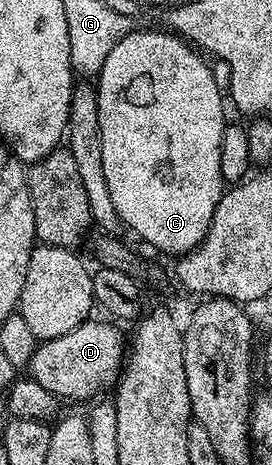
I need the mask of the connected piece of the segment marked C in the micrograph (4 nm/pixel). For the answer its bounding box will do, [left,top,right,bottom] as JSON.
[96,29,228,256]

